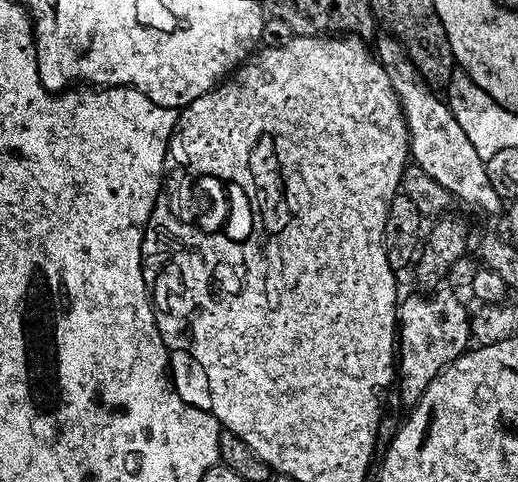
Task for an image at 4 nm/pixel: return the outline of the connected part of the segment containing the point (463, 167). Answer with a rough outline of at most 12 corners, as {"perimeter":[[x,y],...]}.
{"perimeter":[[397,37],[375,41],[411,160],[453,198],[502,202],[447,100]]}

